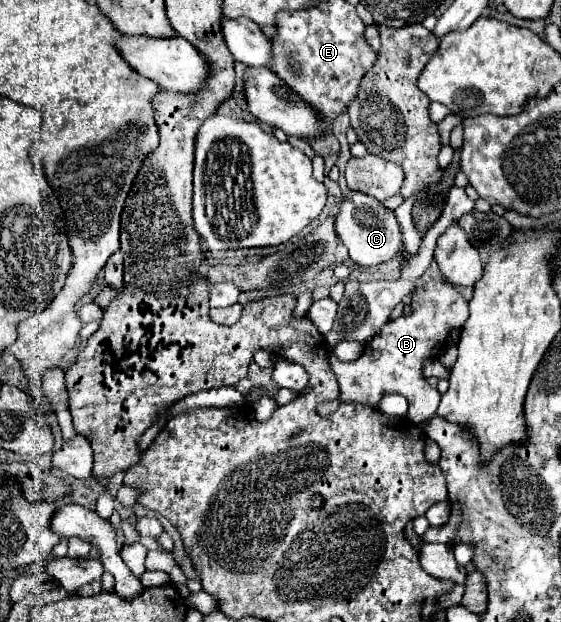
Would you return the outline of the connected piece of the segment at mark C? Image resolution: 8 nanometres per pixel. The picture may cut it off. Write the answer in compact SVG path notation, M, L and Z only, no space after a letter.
M360 192L348 194L348 200L342 204L340 214L336 216L336 232L342 244L348 248L352 262L362 268L378 266L396 258L404 246L402 232L394 212L384 208L376 198L360 194Z

